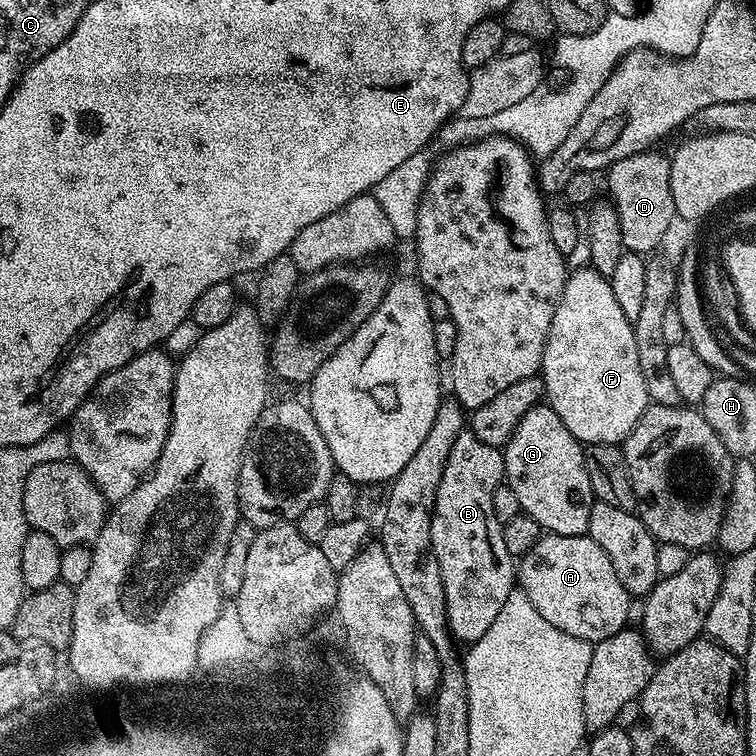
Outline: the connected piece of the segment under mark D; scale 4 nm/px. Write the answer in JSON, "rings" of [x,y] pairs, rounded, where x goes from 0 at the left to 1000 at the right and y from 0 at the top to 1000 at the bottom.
{"rings":[[[858,198],[856,201],[845,201],[844,204],[833,204],[833,209],[823,209],[817,214],[812,214],[802,225],[802,233],[804,233],[804,241],[802,235],[802,254],[804,251],[807,267],[815,274],[815,282],[817,283],[817,294],[823,299],[823,320],[827,329],[832,335],[856,336],[854,333],[862,333],[873,321],[878,317],[878,311],[889,302],[889,291],[896,290],[894,274],[892,272],[892,257],[886,257],[886,220],[889,218],[888,210],[882,205],[877,206],[876,202],[868,201],[873,198]]]}

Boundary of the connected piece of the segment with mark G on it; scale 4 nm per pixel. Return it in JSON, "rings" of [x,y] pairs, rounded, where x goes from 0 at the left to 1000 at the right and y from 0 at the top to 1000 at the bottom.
{"rings":[[[720,532],[705,534],[696,548],[690,548],[690,558],[685,558],[680,574],[664,594],[669,638],[685,657],[689,679],[706,685],[706,690],[712,690],[721,705],[771,709],[778,702],[786,652],[772,610],[772,594],[774,589],[762,582],[754,569],[749,569],[749,558],[743,558],[733,541]]]}

